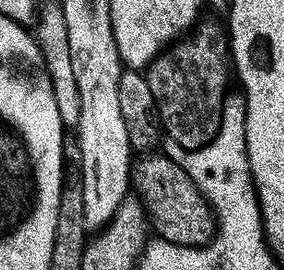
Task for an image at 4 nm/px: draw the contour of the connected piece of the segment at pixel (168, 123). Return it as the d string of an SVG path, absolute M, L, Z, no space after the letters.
M201 19L183 38L177 39L175 43L165 48L146 69L146 75L150 82L150 94L154 94L156 99L156 114L162 125L163 135L171 143L182 146L186 152L192 152L195 148L205 148L216 137L220 129L224 98L229 91L229 37L221 25L219 28L214 21L203 20Z

